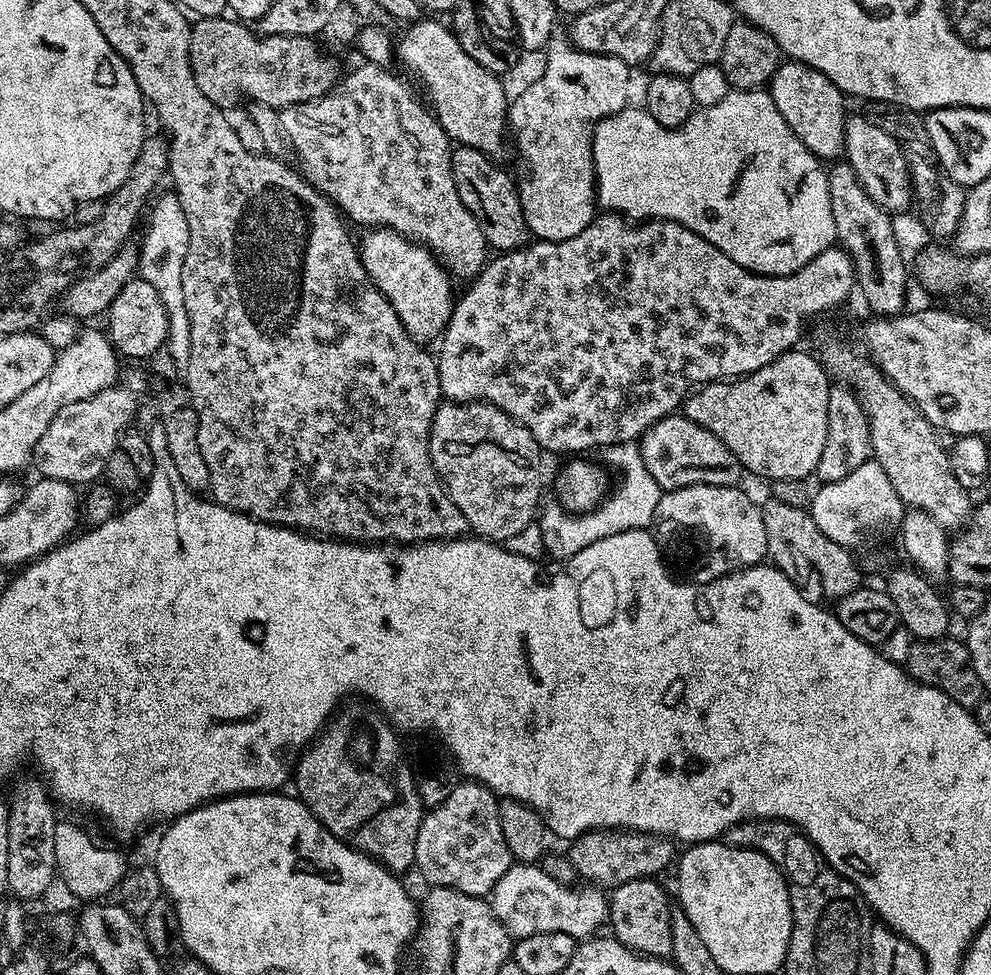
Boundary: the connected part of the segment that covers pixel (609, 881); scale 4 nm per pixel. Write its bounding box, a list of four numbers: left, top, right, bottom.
[566,828,678,890]

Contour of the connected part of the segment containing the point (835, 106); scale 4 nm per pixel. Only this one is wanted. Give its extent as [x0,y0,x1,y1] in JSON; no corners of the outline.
[770,62,846,162]

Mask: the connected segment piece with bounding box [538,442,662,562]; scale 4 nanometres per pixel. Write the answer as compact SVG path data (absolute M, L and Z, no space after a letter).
M639 443L612 444L603 449L602 456L620 477L610 491L589 512L568 512L559 502L545 503L538 516L540 524L540 540L544 548L553 556L553 561L563 562L574 554L586 550L586 546L594 546L594 542L602 542L602 538L610 538L614 534L622 534L626 530L648 530L653 527L658 502L662 489L650 470L646 470L646 462L642 462Z

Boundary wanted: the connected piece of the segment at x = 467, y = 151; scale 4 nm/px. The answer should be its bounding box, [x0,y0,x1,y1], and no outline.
[452,146,530,253]

